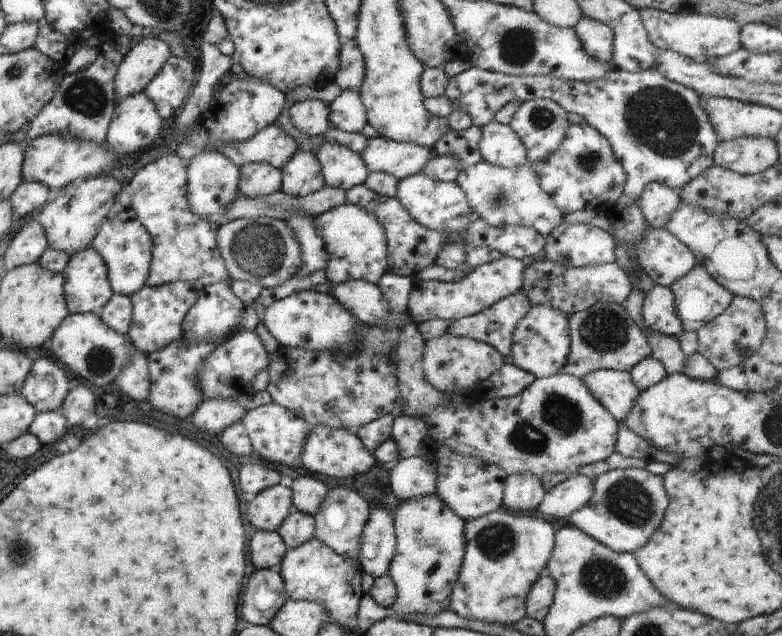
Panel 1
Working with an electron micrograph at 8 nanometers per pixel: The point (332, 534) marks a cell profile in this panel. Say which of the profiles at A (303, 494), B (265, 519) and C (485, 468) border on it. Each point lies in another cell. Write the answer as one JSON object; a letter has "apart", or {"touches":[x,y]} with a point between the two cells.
{"A":{"touches":[320,503]},"B":"apart","C":"apart"}

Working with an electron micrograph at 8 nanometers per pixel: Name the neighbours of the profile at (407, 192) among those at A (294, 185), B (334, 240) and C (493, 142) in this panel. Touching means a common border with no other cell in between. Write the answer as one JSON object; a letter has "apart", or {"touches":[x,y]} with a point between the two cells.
{"A":"apart","B":"apart","C":"apart"}

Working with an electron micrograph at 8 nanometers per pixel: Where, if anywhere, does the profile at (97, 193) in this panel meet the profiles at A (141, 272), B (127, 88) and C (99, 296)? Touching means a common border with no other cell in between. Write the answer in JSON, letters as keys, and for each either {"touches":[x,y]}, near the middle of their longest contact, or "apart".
{"A":{"touches":[104,217]},"B":"apart","C":{"touches":[79,251]}}

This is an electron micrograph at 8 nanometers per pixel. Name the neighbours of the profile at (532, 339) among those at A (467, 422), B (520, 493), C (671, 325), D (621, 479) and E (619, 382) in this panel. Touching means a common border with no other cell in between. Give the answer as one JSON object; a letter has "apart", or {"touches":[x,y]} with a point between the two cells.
{"A":{"touches":[548,375]},"B":"apart","C":"apart","D":"apart","E":"apart"}

